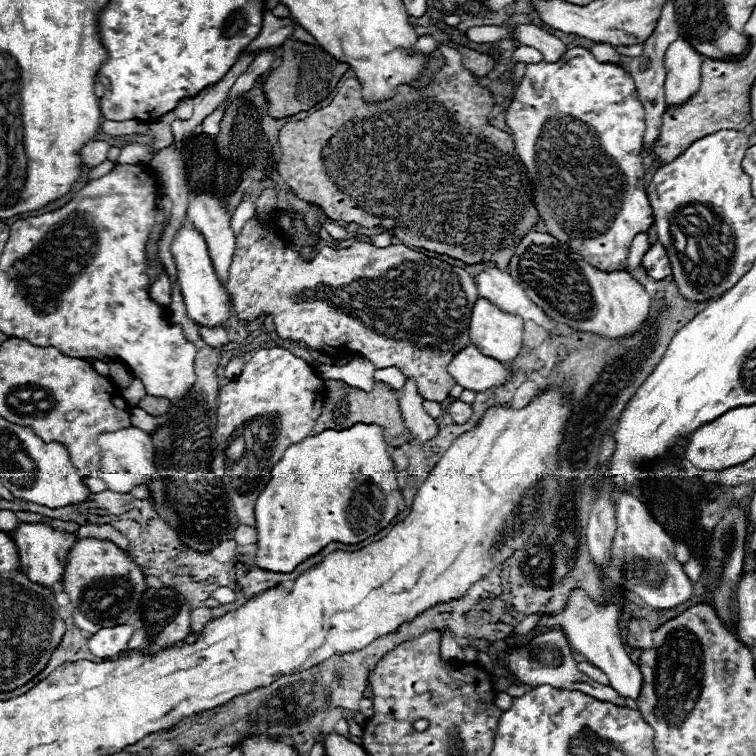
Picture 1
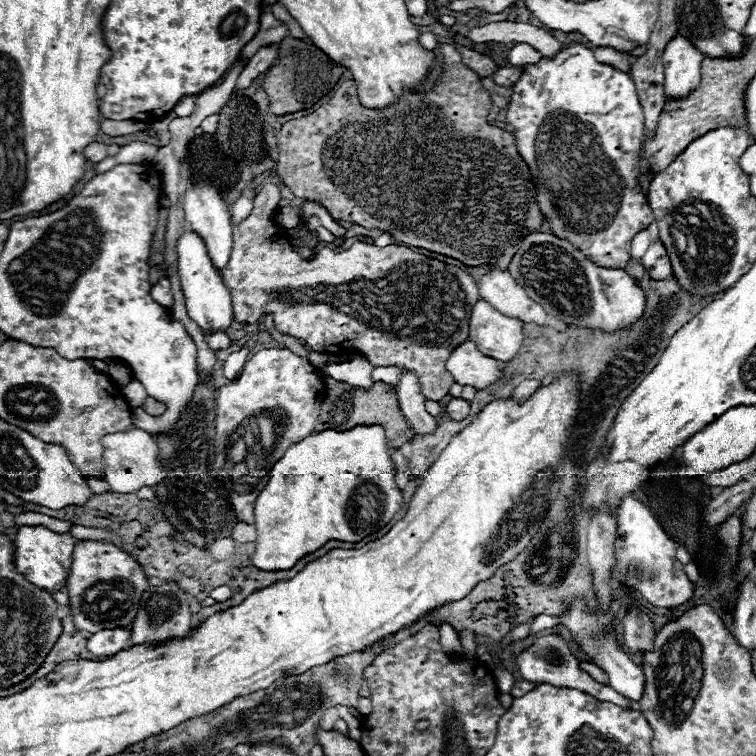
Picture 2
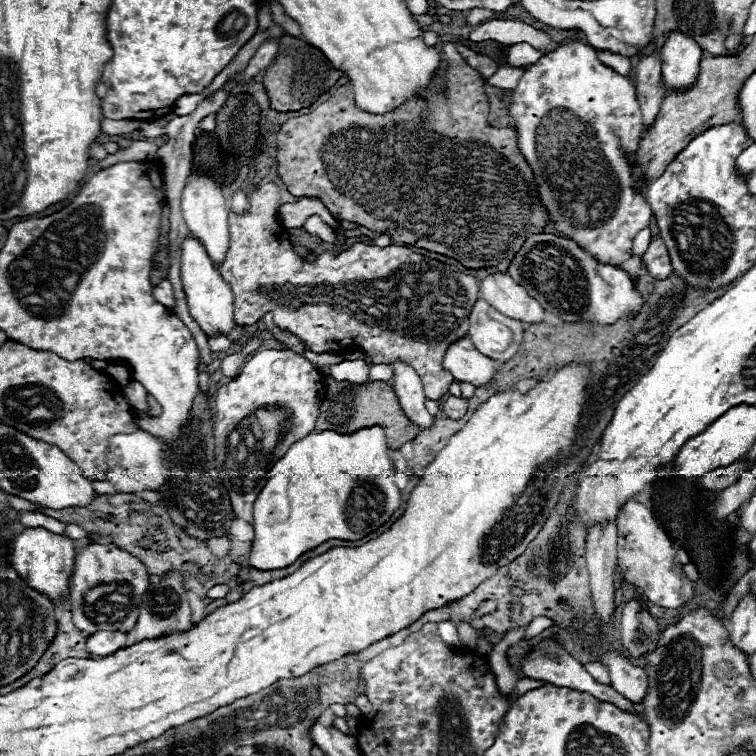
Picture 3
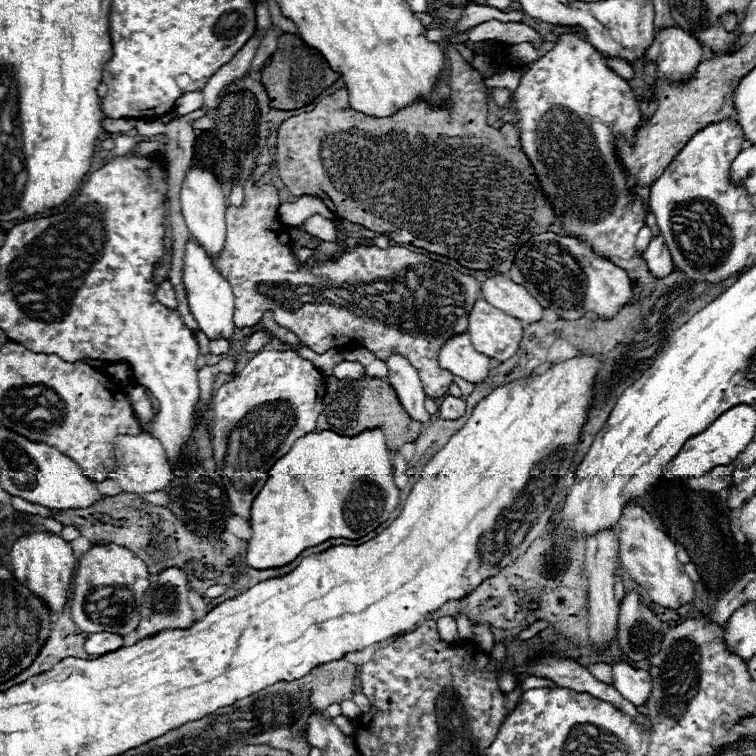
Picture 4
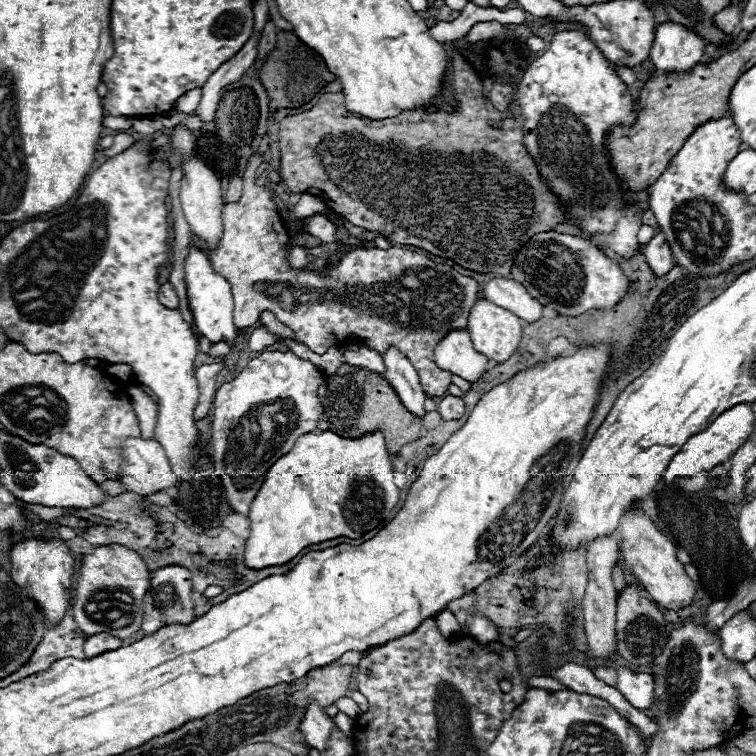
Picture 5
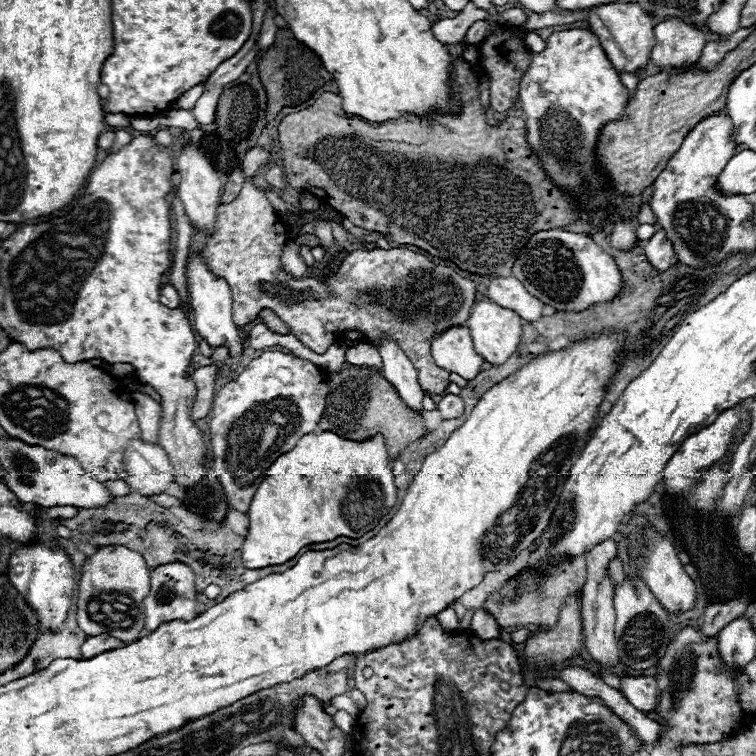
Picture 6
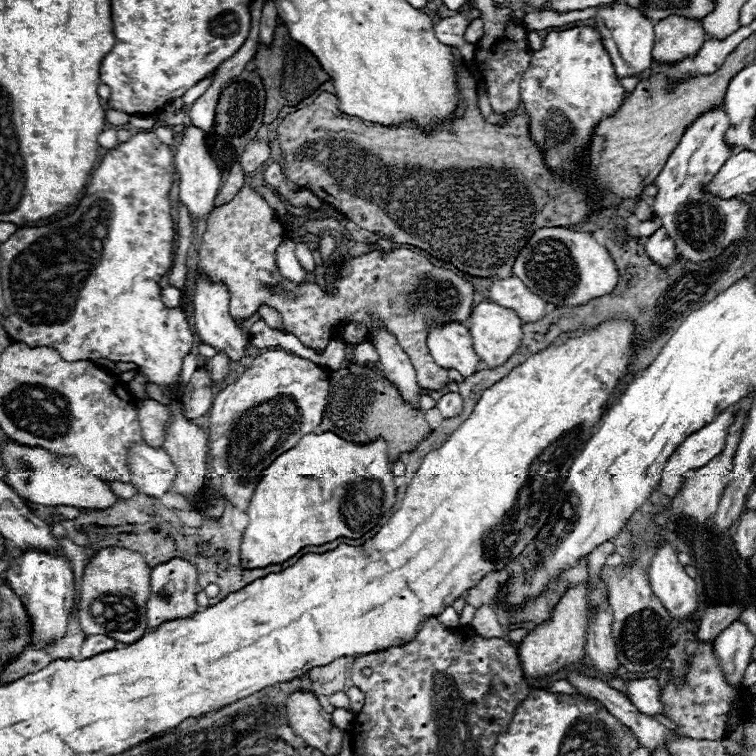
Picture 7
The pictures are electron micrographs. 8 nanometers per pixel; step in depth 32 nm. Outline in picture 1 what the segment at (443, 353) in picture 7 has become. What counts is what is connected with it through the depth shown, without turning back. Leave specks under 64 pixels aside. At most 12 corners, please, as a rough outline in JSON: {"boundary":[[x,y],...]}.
{"boundary":[[472,344],[454,356],[456,384],[486,392],[512,380],[508,366]]}

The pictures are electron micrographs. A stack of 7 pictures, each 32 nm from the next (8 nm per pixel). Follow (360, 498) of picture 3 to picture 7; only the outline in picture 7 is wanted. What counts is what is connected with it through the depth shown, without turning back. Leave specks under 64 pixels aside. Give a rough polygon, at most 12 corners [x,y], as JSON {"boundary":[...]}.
{"boundary":[[302,436],[246,510],[242,568],[356,540],[396,502],[386,444]]}

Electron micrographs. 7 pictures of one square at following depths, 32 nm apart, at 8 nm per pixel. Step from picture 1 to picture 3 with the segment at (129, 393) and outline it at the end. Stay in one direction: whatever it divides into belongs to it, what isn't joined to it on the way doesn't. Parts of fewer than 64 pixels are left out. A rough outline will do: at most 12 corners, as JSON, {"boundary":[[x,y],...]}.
{"boundary":[[132,380],[124,392],[132,408],[148,414],[148,392]]}

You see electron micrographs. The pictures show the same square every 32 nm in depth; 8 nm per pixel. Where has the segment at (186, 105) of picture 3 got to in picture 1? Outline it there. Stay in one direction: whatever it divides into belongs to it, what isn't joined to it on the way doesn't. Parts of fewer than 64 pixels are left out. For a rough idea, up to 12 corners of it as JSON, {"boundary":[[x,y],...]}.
{"boundary":[[184,98],[174,108],[178,120],[192,118],[192,98]]}

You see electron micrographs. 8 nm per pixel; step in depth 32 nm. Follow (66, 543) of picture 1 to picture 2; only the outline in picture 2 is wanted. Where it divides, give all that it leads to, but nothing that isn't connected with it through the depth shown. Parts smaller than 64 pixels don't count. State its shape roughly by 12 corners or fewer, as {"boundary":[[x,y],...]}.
{"boundary":[[20,526],[16,570],[58,592],[76,538],[46,526]]}

